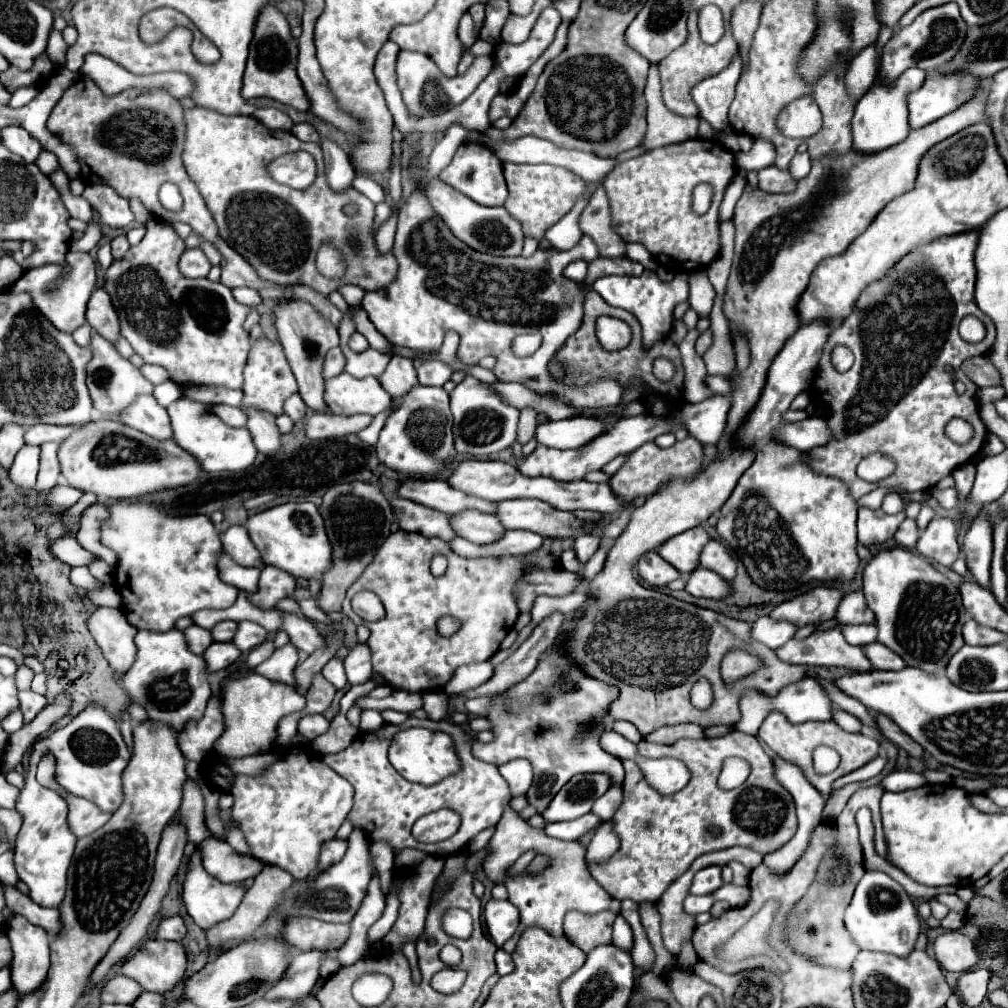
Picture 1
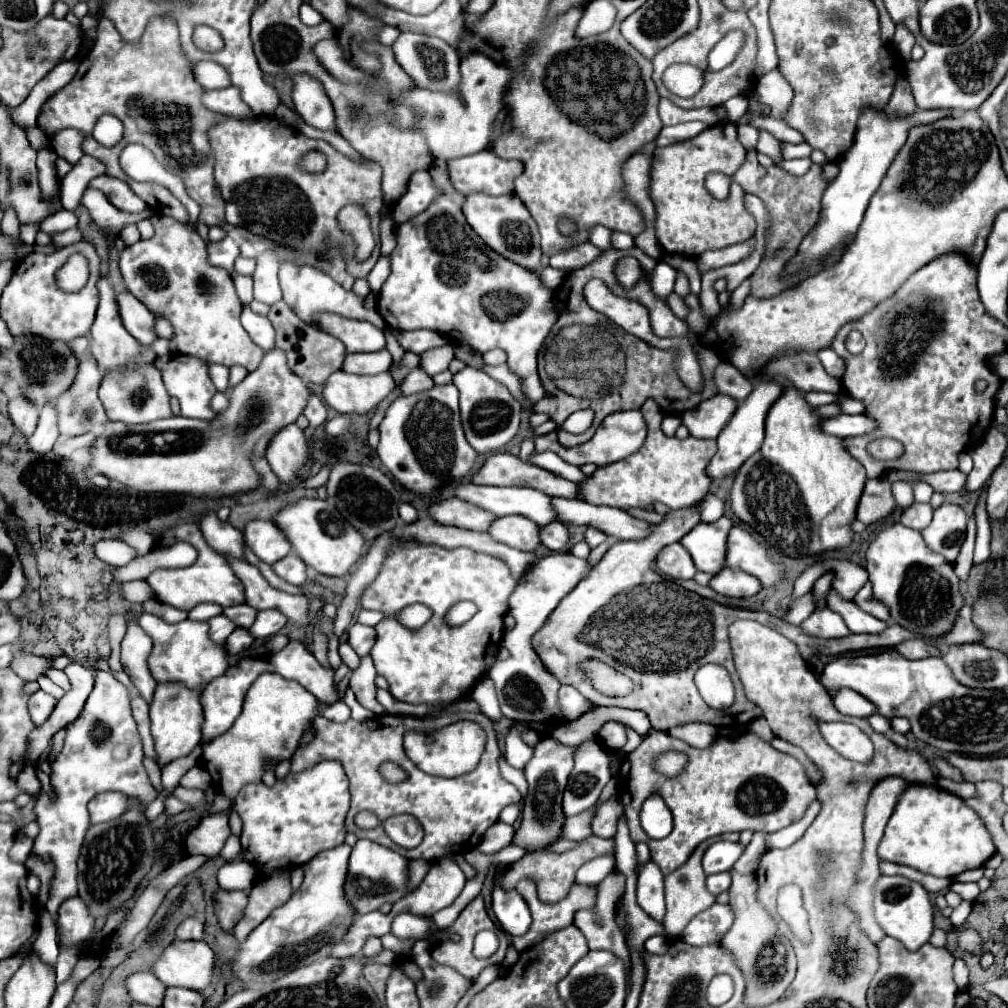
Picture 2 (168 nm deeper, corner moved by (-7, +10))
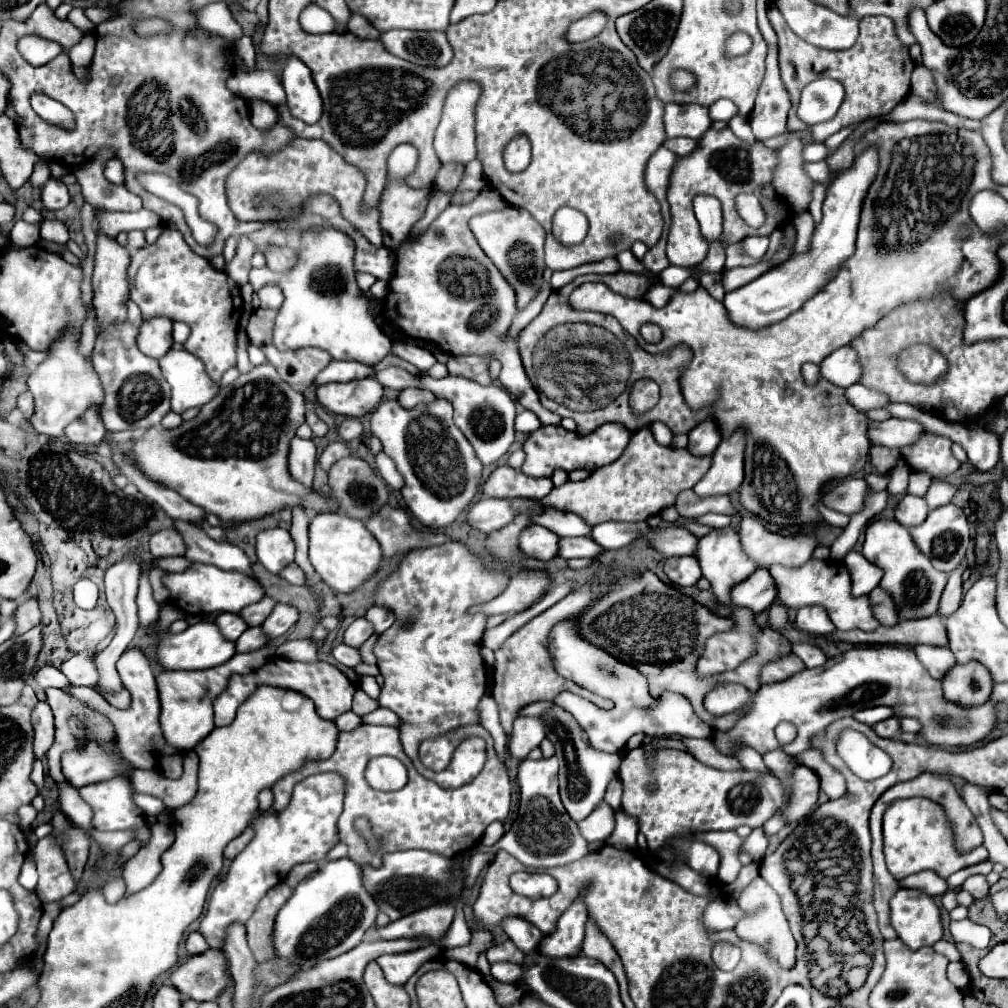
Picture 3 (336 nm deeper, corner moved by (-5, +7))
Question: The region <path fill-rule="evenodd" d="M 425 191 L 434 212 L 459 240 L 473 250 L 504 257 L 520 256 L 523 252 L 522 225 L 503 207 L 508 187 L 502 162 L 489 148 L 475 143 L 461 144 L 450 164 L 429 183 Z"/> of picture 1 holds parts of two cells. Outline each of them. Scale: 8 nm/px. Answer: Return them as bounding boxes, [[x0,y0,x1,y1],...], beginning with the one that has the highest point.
[[438,144,508,207],[425,177,524,257]]

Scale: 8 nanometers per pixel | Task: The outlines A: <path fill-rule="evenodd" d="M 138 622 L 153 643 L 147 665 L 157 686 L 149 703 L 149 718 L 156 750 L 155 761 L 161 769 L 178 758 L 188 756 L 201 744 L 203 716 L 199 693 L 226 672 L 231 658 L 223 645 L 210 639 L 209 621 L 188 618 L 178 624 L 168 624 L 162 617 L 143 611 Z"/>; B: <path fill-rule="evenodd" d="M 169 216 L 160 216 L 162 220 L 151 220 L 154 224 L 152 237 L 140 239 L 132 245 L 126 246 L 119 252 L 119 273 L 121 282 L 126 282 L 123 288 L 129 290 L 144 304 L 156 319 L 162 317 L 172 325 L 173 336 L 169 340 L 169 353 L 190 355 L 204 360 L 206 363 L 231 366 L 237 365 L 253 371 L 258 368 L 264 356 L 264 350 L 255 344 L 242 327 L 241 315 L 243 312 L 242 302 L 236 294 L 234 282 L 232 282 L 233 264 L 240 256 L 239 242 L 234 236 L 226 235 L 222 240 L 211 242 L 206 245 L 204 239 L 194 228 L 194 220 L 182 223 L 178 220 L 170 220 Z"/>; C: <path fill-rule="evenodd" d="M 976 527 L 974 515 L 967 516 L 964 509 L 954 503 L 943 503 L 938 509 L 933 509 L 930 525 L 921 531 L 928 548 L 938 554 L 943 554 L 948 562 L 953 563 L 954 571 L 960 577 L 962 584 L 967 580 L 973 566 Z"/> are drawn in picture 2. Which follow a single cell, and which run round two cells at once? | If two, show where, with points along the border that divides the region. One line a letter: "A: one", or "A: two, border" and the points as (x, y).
A: two, border (157, 685), (178, 683), (198, 693)
B: two, border (206, 245), (206, 260), (211, 265), (223, 267), (231, 272)
C: two, border (968, 516), (966, 518), (964, 539), (953, 563)

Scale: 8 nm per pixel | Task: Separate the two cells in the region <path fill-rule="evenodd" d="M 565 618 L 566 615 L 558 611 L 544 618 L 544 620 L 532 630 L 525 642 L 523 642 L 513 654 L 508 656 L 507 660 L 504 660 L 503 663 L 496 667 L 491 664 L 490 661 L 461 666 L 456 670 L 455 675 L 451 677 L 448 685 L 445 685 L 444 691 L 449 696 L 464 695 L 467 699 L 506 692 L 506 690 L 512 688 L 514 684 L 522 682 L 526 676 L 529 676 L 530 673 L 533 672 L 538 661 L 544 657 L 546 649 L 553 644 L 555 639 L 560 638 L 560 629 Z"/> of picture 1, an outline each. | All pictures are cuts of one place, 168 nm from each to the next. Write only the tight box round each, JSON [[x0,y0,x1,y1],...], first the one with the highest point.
[[464,612,566,699],[444,661,495,696]]

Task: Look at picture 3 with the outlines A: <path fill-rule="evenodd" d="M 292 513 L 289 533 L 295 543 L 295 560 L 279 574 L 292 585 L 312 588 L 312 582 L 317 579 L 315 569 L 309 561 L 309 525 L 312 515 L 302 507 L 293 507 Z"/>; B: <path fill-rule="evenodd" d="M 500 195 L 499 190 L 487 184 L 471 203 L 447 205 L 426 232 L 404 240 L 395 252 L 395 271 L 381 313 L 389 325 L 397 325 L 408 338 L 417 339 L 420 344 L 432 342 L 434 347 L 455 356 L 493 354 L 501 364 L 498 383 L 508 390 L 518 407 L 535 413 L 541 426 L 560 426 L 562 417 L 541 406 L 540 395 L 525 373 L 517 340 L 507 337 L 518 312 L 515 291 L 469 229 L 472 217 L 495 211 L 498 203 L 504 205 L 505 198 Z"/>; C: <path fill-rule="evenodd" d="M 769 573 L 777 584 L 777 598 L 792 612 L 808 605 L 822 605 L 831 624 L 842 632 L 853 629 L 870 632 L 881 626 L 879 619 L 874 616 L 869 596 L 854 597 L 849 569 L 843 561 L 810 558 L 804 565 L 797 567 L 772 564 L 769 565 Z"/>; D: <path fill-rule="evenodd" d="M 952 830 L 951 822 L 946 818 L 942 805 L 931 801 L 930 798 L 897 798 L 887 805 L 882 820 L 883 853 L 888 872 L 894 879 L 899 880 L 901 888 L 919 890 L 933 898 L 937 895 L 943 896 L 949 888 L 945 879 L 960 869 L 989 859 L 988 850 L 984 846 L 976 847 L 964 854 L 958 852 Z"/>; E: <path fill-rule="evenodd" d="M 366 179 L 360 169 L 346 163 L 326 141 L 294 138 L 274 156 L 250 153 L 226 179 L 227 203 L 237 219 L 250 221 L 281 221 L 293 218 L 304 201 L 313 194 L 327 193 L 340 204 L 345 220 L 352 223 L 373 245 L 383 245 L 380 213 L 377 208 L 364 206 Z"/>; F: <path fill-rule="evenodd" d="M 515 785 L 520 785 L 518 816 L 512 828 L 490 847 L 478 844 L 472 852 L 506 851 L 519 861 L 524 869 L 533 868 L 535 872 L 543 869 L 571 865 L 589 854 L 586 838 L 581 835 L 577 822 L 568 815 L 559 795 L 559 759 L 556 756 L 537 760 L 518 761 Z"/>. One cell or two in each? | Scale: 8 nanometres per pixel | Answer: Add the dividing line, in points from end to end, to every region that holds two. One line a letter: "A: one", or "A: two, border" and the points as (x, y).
A: two, border (293, 563), (304, 573), (307, 585)
B: one
C: one
D: two, border (944, 879), (933, 870), (924, 869), (899, 880)
E: one
F: one

